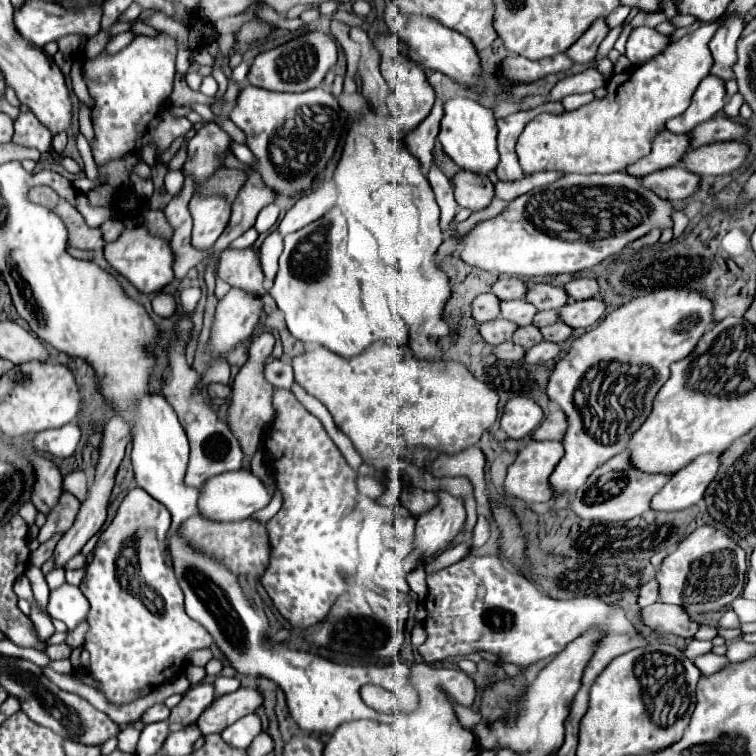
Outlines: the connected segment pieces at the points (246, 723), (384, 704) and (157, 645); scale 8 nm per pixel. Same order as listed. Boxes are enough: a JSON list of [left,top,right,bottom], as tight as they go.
[[222,714,260,748],[360,686,398,712],[80,488,212,706]]

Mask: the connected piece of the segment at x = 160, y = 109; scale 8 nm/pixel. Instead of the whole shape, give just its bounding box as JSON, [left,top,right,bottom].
[82,34,192,164]

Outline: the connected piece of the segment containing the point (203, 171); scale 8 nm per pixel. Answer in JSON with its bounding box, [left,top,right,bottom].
[182,123,230,184]

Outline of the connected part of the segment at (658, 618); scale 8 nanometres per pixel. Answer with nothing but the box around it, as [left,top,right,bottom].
[642,602,700,638]

